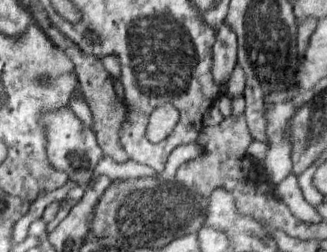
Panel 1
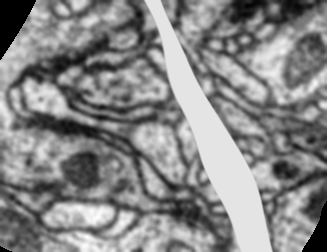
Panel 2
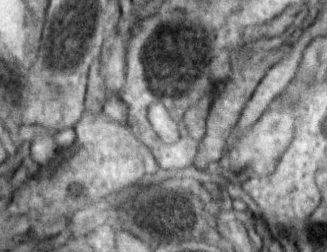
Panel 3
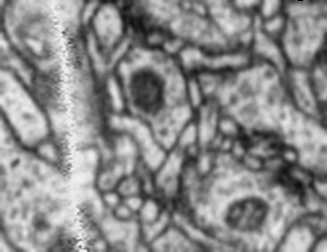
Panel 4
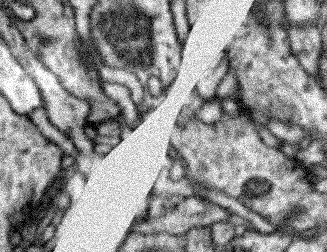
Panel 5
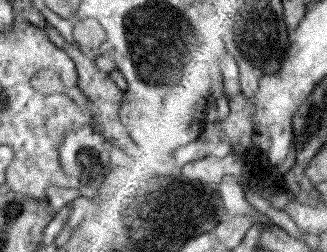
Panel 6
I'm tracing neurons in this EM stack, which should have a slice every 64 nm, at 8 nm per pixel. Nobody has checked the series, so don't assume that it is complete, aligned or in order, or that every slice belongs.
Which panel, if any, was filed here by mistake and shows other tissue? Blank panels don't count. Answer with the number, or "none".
none

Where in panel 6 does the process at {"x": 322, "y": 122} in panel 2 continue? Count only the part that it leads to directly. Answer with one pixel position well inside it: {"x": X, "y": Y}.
{"x": 230, "y": 232}

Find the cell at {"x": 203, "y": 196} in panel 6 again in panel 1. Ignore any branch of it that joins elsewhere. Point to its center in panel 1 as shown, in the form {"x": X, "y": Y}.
{"x": 149, "y": 212}

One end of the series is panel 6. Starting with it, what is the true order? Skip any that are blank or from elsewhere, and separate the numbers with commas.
6, 1, 3, 5, 4, 2

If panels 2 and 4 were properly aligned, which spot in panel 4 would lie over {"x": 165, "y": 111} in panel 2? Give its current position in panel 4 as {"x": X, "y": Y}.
{"x": 155, "y": 143}

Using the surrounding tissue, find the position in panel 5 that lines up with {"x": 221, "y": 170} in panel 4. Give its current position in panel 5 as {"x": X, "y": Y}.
{"x": 233, "y": 142}

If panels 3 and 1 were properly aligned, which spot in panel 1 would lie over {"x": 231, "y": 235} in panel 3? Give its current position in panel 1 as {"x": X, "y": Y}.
{"x": 79, "y": 223}

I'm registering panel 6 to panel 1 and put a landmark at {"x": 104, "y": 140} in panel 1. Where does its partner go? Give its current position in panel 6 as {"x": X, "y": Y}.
{"x": 113, "y": 135}

